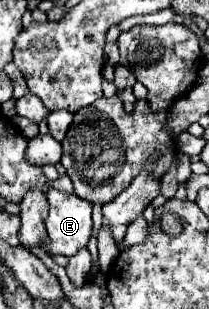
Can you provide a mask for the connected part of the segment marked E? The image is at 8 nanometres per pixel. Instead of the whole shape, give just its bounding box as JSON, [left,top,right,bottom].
[46,188,92,256]

